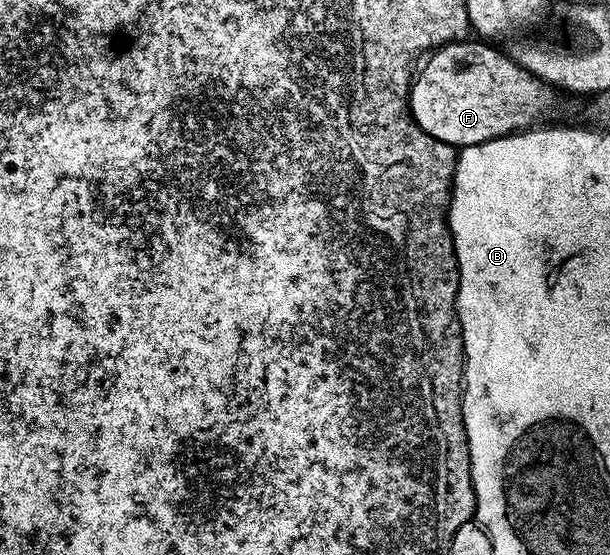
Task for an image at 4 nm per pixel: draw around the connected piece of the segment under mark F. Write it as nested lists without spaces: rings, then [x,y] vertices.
[[[471,39],[456,40],[434,49],[422,61],[423,69],[414,73],[409,107],[416,126],[425,130],[425,134],[462,150],[554,121],[551,119],[559,104],[552,85],[522,68],[508,53],[506,56],[498,52],[491,45],[494,43]]]

